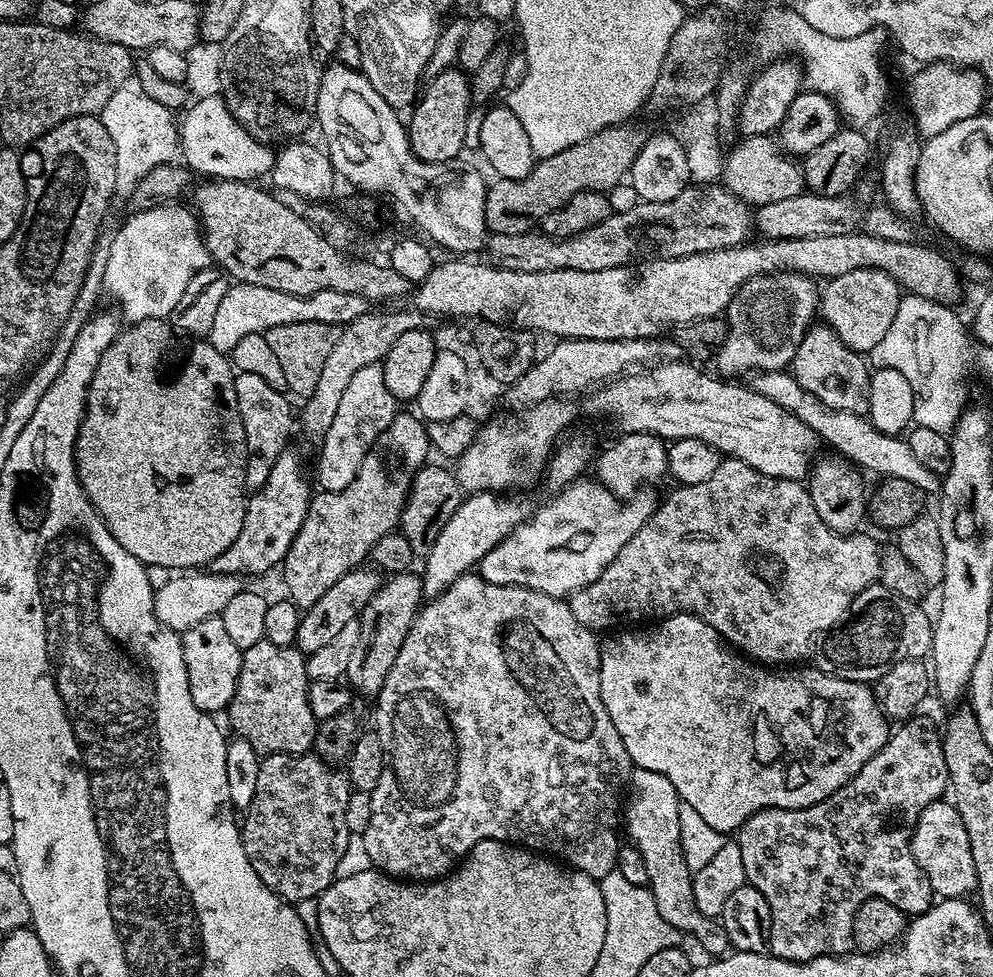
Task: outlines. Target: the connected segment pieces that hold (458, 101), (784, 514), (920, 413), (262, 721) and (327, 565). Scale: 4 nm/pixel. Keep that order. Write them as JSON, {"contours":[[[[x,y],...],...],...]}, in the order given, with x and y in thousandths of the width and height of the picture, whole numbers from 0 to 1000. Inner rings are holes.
{"contours":[[[[462,69],[450,70],[434,79],[414,112],[415,124],[409,127],[411,149],[415,157],[431,167],[450,169],[450,164],[457,163],[467,151],[467,142],[471,139],[471,114],[474,111],[477,111],[477,103],[473,82]]],[[[736,469],[726,470],[725,476],[711,493],[691,495],[678,498],[678,504],[673,509],[664,513],[663,519],[657,529],[622,563],[618,575],[606,583],[606,588],[598,596],[594,596],[583,606],[577,606],[574,610],[574,621],[578,633],[586,637],[586,641],[605,645],[611,639],[620,639],[623,635],[653,635],[652,637],[664,637],[671,631],[681,631],[684,626],[695,626],[703,633],[707,633],[712,639],[717,639],[719,645],[738,664],[744,665],[750,672],[764,678],[770,682],[794,682],[797,676],[806,676],[810,670],[817,668],[820,656],[831,645],[837,645],[847,638],[855,629],[858,618],[865,606],[871,606],[879,601],[886,592],[886,567],[887,558],[882,558],[871,547],[859,547],[847,549],[845,545],[836,542],[828,530],[824,530],[824,522],[820,522],[820,514],[816,510],[813,498],[805,491],[788,491],[784,487],[767,485],[759,481],[759,477],[751,477],[751,473]]],[[[907,302],[904,321],[900,321],[896,338],[892,338],[888,350],[884,350],[876,362],[879,378],[904,379],[904,383],[910,384],[912,391],[916,391],[922,404],[919,431],[952,444],[963,438],[970,425],[968,422],[973,411],[971,380],[975,377],[976,341],[972,329],[970,332],[959,318],[956,312],[937,305]]],[[[265,654],[245,664],[240,702],[228,726],[239,754],[263,772],[287,770],[293,774],[309,771],[318,754],[319,735],[310,718],[310,682],[307,668],[295,661],[276,661]]],[[[400,424],[383,445],[382,458],[392,459],[399,466],[403,487],[379,487],[378,470],[372,466],[365,469],[365,477],[348,502],[322,502],[315,507],[308,530],[284,578],[289,609],[299,622],[305,624],[316,620],[316,616],[320,616],[320,612],[340,596],[340,592],[361,581],[370,567],[372,570],[384,550],[392,548],[400,539],[403,523],[411,511],[411,501],[415,498],[415,488],[432,470],[433,442],[427,437],[428,431],[422,425]]]]}

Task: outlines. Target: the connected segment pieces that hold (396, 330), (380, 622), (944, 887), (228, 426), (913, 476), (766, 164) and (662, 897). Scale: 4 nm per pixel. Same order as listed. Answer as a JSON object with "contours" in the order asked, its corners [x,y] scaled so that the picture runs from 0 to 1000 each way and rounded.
{"contours":[[[[403,315],[400,319],[372,317],[341,337],[340,350],[336,350],[336,358],[332,358],[332,363],[324,374],[324,383],[320,387],[320,399],[316,399],[316,403],[305,410],[306,419],[303,422],[301,419],[300,422],[301,437],[302,434],[306,437],[308,445],[318,446],[317,448],[325,447],[332,432],[336,432],[340,411],[344,411],[344,399],[348,399],[352,387],[356,387],[356,383],[361,383],[365,375],[386,369],[393,354],[397,354],[397,350],[401,350],[401,346],[405,346],[409,338],[428,335],[428,320],[412,315]]],[[[408,583],[392,589],[366,626],[362,627],[363,652],[361,661],[356,661],[356,669],[352,669],[352,682],[348,689],[349,699],[360,709],[363,707],[372,714],[382,712],[389,690],[393,690],[393,682],[397,682],[397,673],[401,673],[401,665],[405,665],[405,657],[409,657],[409,649],[419,636],[419,627],[423,625],[427,613],[424,591],[415,583]]],[[[948,817],[928,829],[926,840],[918,851],[918,873],[924,886],[935,897],[939,912],[947,919],[971,919],[983,913],[981,874],[973,845],[962,822]]],[[[139,328],[130,331],[129,337],[118,339],[111,354],[101,364],[97,378],[93,383],[93,390],[89,392],[89,410],[85,414],[85,428],[81,431],[81,442],[77,446],[75,466],[77,469],[77,486],[81,489],[81,496],[87,510],[93,516],[93,521],[105,533],[111,547],[135,571],[139,571],[146,579],[157,581],[177,581],[173,583],[201,583],[212,578],[220,567],[232,563],[236,551],[246,540],[246,526],[248,523],[248,501],[246,498],[246,475],[238,468],[238,462],[246,459],[246,437],[244,428],[240,424],[240,407],[236,403],[238,386],[231,365],[222,360],[208,347],[201,346],[189,360],[185,374],[181,377],[177,389],[168,393],[161,386],[161,367],[165,364],[165,356],[157,352],[157,344],[165,340],[166,329]]],[[[795,380],[760,382],[756,387],[758,389],[755,389],[755,395],[760,398],[761,401],[767,403],[771,407],[775,407],[776,410],[781,411],[794,422],[800,424],[806,431],[811,432],[812,436],[816,436],[818,442],[821,443],[829,453],[830,451],[834,452],[845,462],[843,464],[847,468],[858,472],[863,478],[867,480],[874,479],[876,482],[886,485],[885,487],[890,489],[908,489],[921,495],[921,497],[924,497],[924,499],[937,508],[939,508],[941,504],[946,505],[948,503],[948,488],[943,487],[940,482],[934,481],[933,477],[922,470],[921,466],[917,464],[916,456],[911,449],[894,446],[890,442],[886,442],[879,436],[878,432],[867,423],[842,421],[839,418],[832,417],[830,414],[826,412],[824,407],[821,407],[820,404],[811,399],[811,397],[803,391],[801,385]]],[[[776,138],[750,139],[737,153],[732,153],[727,164],[727,189],[749,209],[764,211],[775,207],[788,207],[788,203],[800,203],[811,195],[810,173],[799,161],[783,150]]],[[[639,785],[633,795],[632,809],[628,823],[628,847],[630,854],[632,850],[635,858],[633,861],[644,870],[651,882],[653,909],[664,934],[686,955],[699,956],[707,961],[714,980],[728,980],[734,969],[728,949],[724,945],[715,944],[714,939],[707,936],[699,919],[698,896],[691,886],[689,872],[686,870],[686,847],[683,845],[686,820],[678,801],[662,789]]]]}

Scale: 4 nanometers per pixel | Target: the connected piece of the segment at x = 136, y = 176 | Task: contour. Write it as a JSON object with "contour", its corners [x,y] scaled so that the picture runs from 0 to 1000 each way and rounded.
{"contour":[[[134,76],[115,94],[101,116],[104,128],[116,149],[117,193],[132,198],[139,185],[159,169],[170,167],[180,153],[180,132],[172,112],[160,107],[143,92],[141,83]]]}

